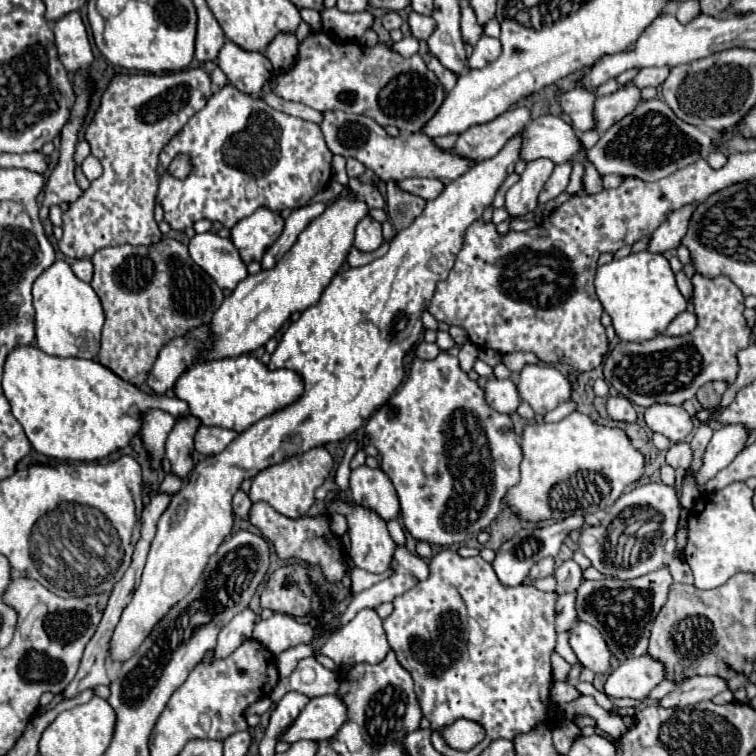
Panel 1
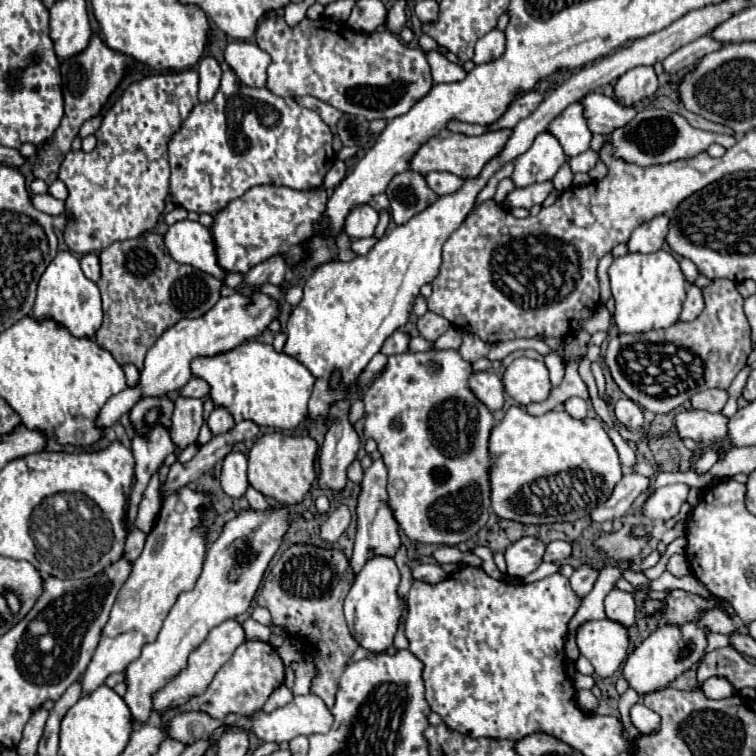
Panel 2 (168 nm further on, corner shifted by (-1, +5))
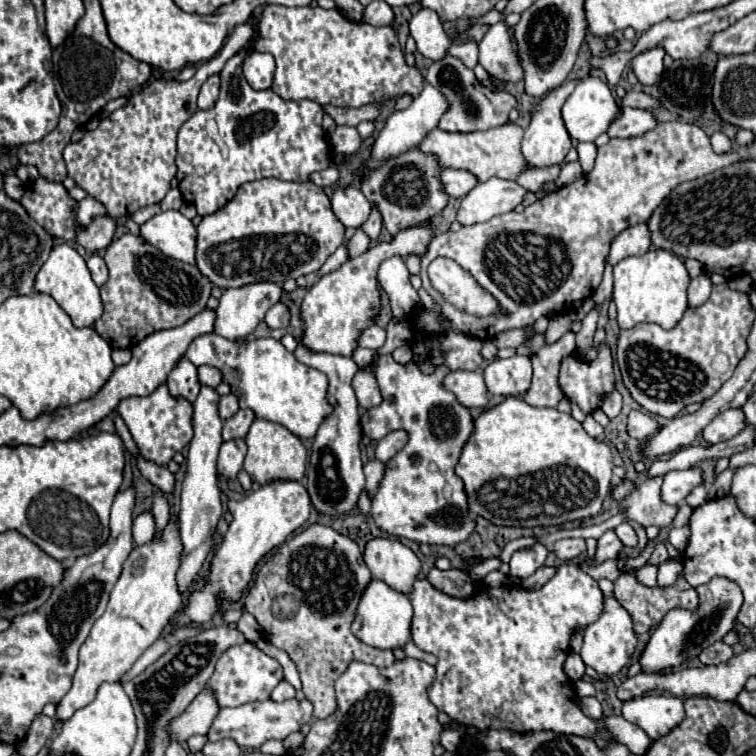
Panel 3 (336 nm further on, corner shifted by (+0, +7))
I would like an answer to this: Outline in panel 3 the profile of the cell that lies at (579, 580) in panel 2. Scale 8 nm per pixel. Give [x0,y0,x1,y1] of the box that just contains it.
[588,530,624,566]

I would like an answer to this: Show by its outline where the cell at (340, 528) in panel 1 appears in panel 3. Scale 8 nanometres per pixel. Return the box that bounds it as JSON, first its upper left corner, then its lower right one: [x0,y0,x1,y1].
[178,480,310,624]

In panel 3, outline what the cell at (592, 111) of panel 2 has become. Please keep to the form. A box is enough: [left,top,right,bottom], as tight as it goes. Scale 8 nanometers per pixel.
[608,106,658,138]

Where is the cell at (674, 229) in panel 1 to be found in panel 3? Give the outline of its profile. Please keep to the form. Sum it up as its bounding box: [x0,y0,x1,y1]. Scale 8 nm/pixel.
[608,224,650,266]

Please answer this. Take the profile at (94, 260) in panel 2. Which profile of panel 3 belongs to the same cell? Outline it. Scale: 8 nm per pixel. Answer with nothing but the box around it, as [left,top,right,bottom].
[88,254,108,286]

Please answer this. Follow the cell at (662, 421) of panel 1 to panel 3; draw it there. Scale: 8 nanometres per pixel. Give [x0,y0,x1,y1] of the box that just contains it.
[704,408,746,444]

